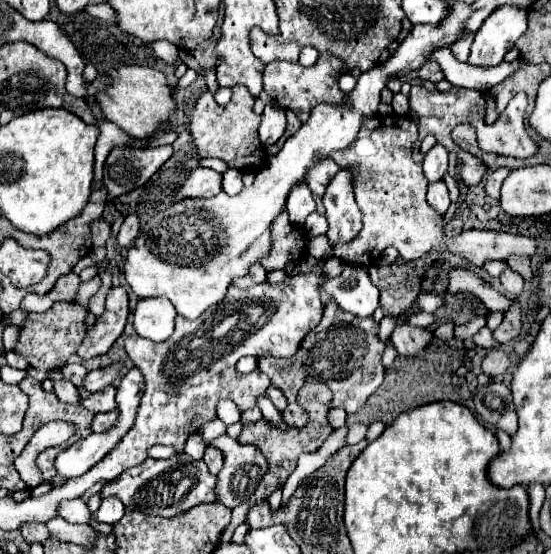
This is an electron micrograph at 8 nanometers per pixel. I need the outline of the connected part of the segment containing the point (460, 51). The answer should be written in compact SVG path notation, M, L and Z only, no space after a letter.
M462 35L456 43L452 43L450 51L452 51L452 55L454 55L458 61L466 61L468 55L470 55L470 47L468 47L468 45L462 45L462 39L472 39L472 37L474 37L474 35Z

